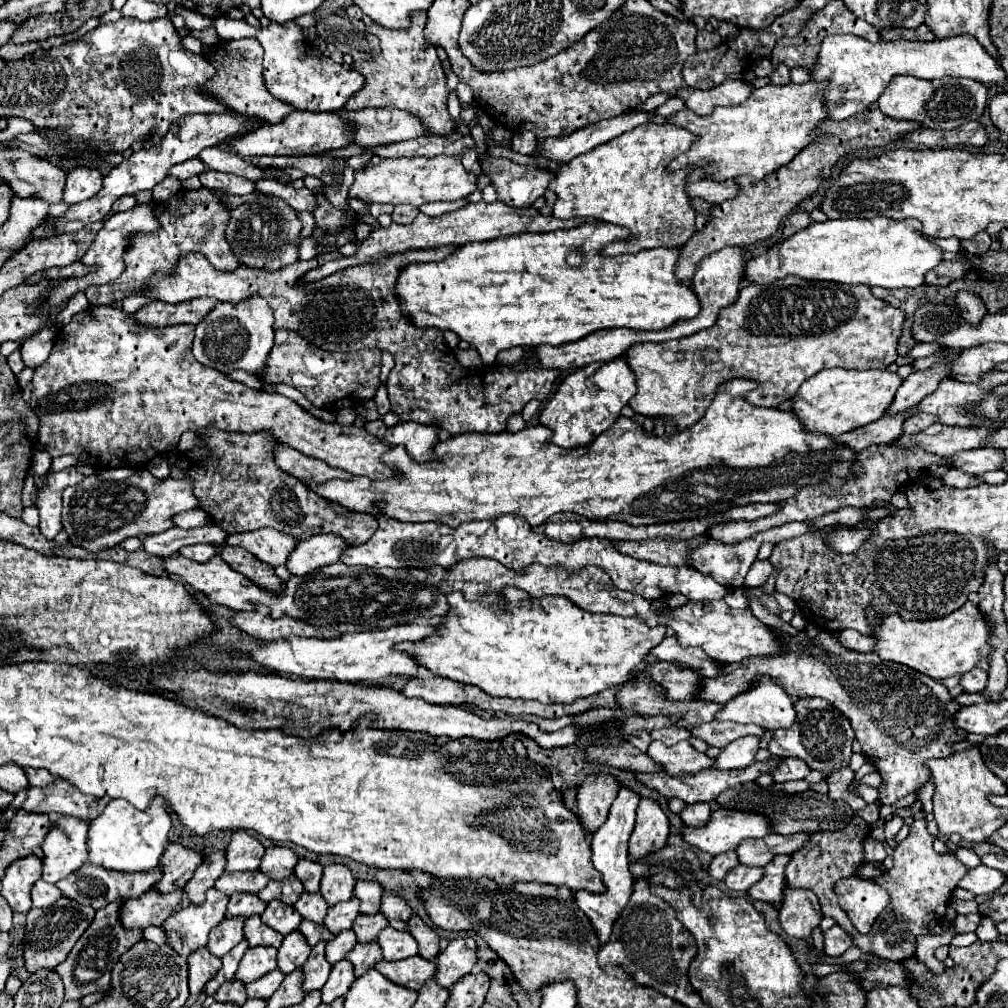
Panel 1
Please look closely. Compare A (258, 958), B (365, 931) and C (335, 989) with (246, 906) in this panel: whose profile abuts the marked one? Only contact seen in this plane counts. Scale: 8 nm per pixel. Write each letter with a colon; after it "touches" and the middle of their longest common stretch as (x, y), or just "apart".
A: apart
B: apart
C: apart

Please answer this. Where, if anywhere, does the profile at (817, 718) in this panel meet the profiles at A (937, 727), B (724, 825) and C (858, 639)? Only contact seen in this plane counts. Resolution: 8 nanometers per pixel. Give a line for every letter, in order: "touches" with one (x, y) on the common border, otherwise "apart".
A: touches (838, 711)
B: apart
C: apart

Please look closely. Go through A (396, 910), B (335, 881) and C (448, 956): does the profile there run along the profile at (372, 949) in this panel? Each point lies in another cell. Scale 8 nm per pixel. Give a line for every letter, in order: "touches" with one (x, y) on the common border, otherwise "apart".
A: apart
B: apart
C: apart

